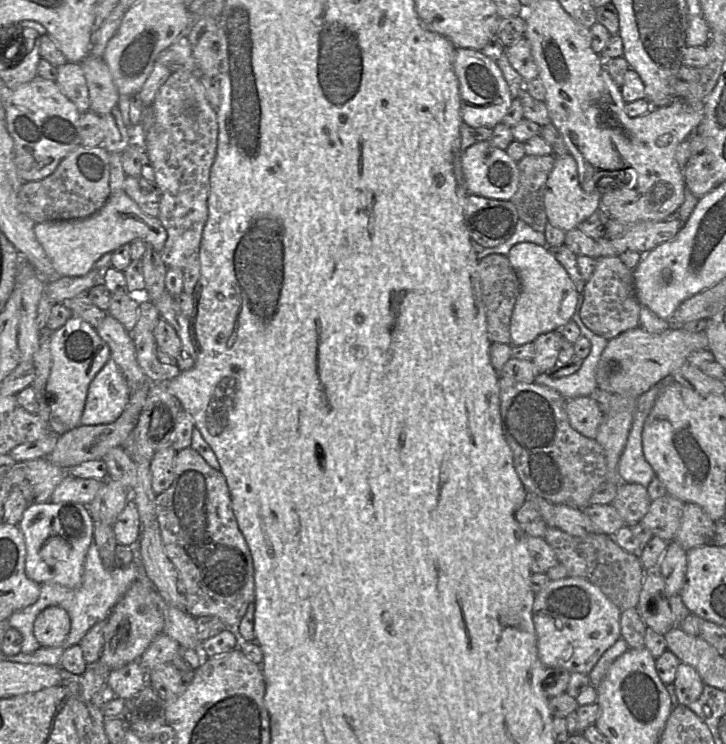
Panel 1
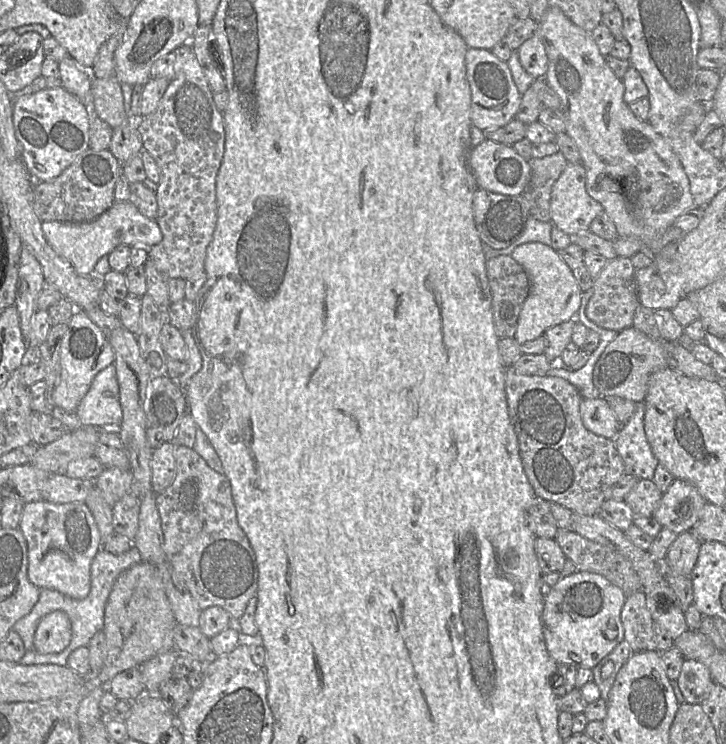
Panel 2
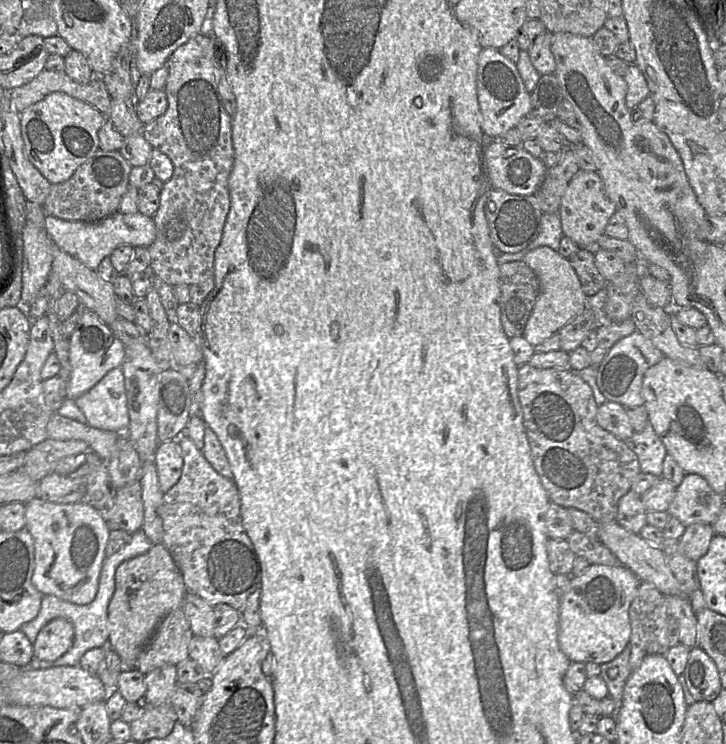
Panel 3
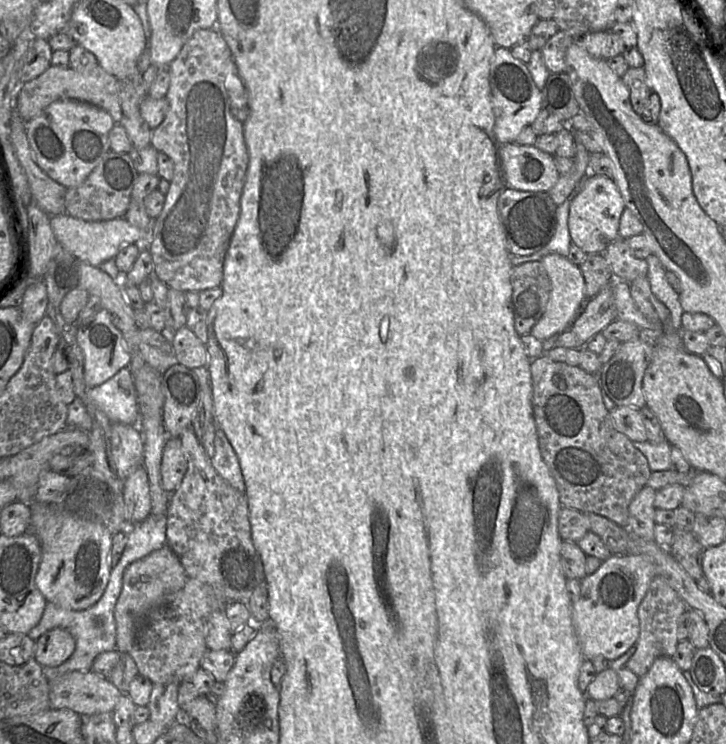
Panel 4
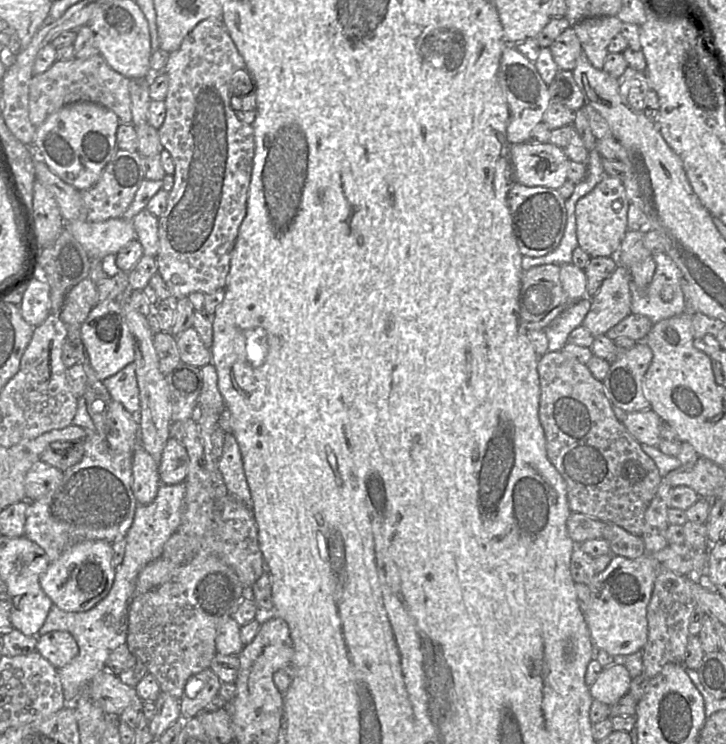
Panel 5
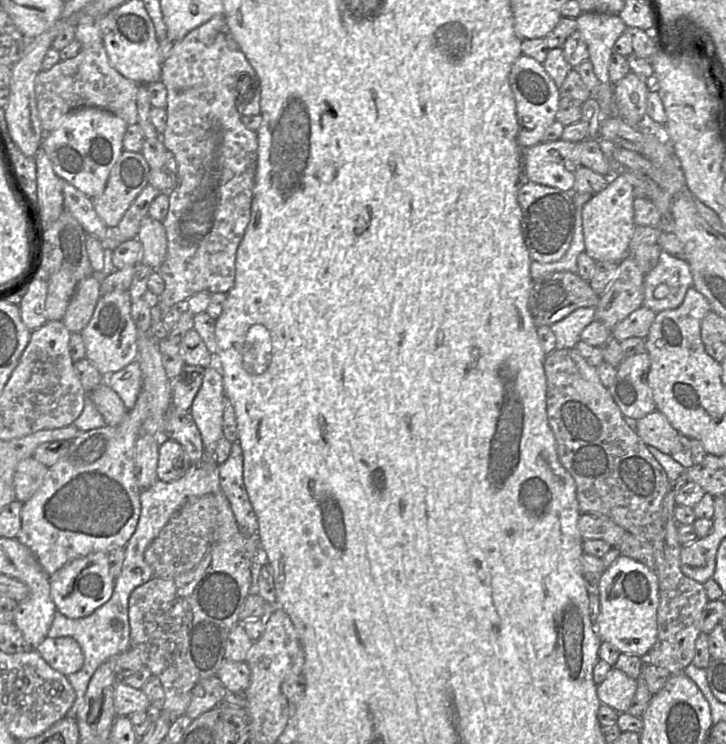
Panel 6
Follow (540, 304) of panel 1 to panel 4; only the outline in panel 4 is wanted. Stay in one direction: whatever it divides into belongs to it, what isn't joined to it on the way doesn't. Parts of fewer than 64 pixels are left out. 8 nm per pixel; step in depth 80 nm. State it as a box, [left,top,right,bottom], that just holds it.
[530,253,586,341]

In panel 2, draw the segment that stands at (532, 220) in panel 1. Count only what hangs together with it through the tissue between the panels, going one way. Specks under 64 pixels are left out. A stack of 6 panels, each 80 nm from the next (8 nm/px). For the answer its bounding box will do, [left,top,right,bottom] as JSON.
[521,152,568,222]

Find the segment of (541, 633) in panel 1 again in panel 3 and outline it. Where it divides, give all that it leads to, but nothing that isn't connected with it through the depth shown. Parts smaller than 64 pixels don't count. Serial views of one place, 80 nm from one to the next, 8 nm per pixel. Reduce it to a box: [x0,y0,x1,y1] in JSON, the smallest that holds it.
[558,565,640,663]

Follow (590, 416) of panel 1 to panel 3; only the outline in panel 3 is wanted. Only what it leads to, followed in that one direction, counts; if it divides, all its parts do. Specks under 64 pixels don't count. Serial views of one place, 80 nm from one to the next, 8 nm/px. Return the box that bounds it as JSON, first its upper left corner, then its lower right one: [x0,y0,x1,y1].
[597,400,635,441]

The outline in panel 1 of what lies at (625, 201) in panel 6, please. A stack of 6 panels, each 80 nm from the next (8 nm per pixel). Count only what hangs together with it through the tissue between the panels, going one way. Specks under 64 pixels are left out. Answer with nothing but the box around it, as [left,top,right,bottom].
[544,153,601,231]

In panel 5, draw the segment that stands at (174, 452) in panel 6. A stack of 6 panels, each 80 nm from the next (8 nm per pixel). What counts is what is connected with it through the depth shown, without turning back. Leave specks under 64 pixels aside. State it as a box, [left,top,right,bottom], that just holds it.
[158,436,189,485]

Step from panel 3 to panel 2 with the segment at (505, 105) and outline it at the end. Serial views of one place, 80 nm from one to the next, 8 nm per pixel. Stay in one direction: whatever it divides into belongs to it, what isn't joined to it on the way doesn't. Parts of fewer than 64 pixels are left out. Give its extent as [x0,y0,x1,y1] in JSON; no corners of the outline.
[465,48,522,131]

